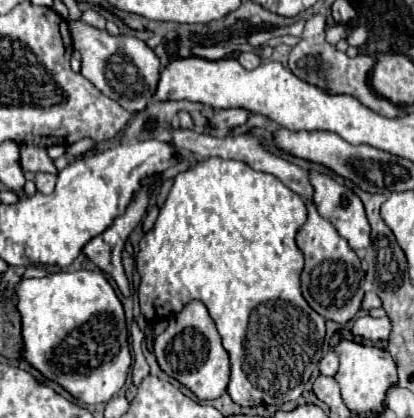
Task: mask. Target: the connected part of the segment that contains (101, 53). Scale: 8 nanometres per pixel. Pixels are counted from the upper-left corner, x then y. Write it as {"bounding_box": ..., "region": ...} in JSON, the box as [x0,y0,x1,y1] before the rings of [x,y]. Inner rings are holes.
{"bounding_box":[68,20,160,112],"region":[[[82,20],[68,22],[72,32],[74,48],[82,54],[82,76],[88,78],[102,94],[116,100],[128,112],[144,110],[152,98],[158,78],[160,78],[160,60],[144,40],[128,34],[112,36],[102,28],[92,28]]]}

